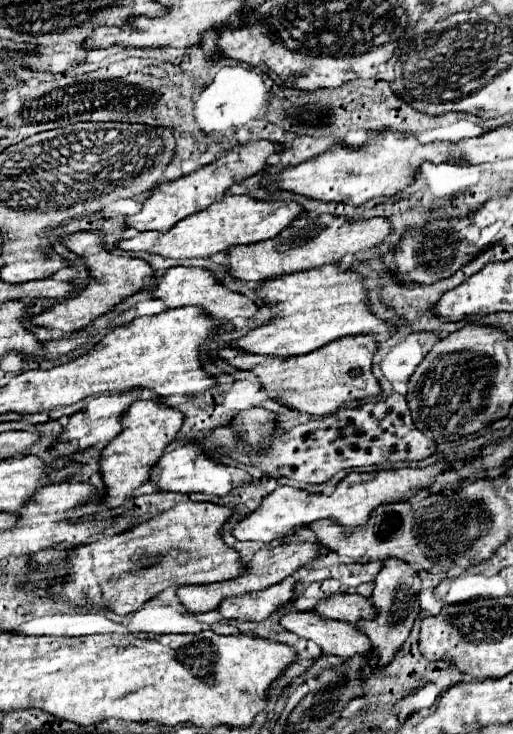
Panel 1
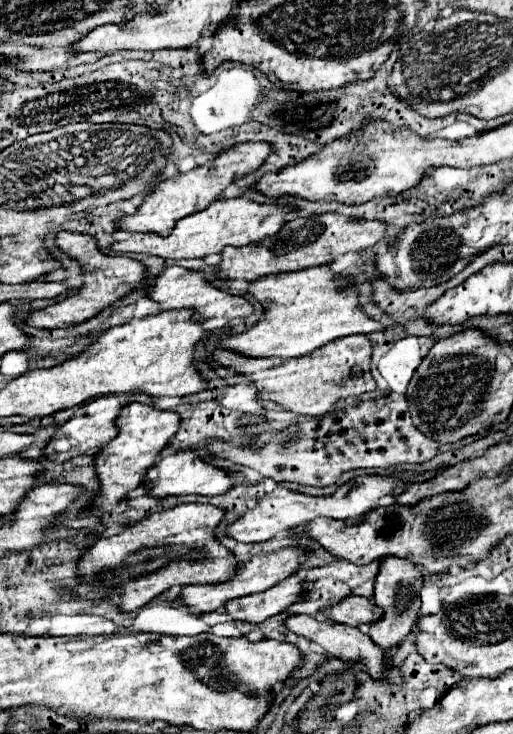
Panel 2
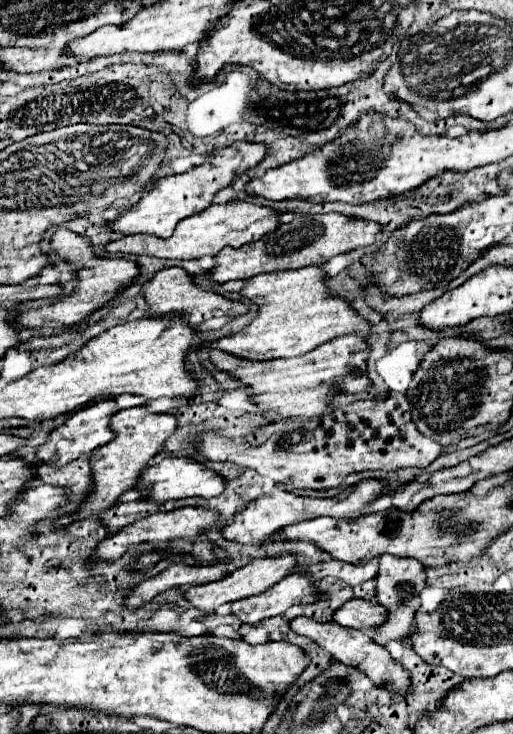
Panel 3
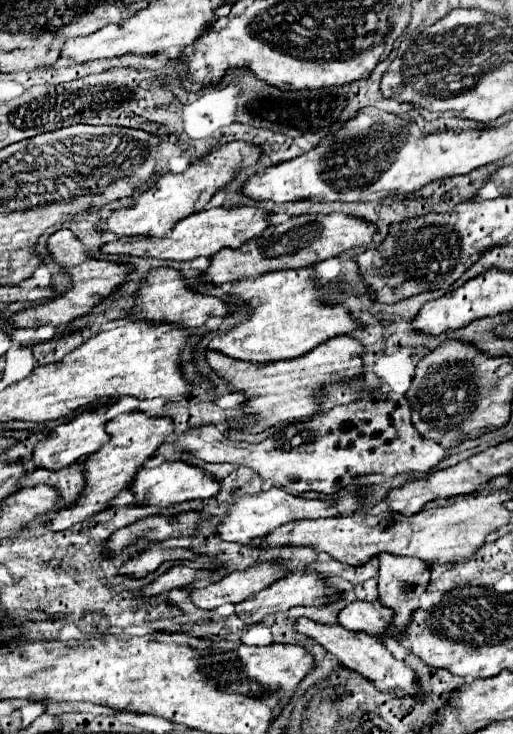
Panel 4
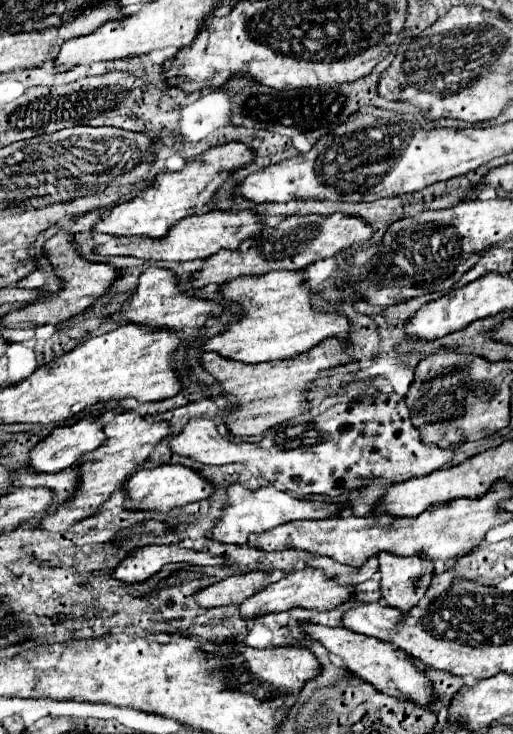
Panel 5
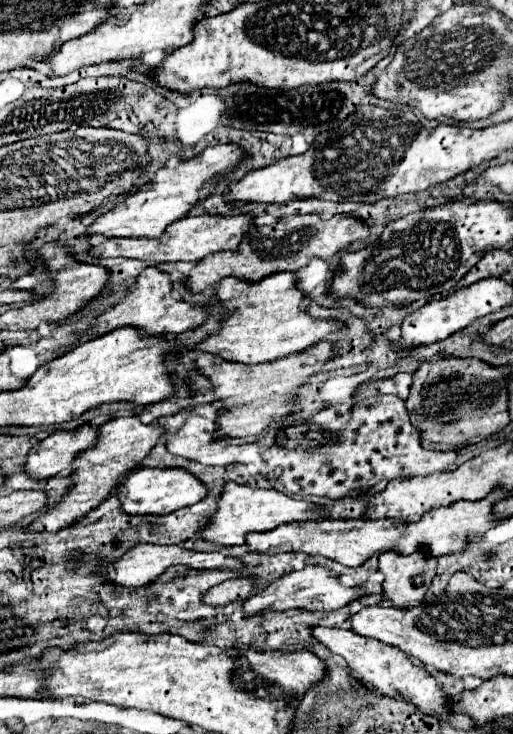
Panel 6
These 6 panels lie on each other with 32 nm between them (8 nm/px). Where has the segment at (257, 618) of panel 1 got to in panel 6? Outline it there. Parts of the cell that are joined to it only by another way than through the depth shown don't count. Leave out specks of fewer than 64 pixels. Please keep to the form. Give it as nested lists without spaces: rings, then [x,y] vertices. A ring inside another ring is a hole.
[[[306,566],[300,572],[290,572],[282,578],[278,578],[276,582],[272,582],[268,588],[264,588],[262,592],[250,596],[244,604],[242,610],[246,616],[264,612],[264,610],[290,610],[290,608],[300,608],[300,610],[318,610],[318,612],[330,612],[330,610],[338,610],[344,604],[360,598],[364,592],[358,590],[358,586],[342,586],[336,576],[332,576],[326,568],[322,566]]]

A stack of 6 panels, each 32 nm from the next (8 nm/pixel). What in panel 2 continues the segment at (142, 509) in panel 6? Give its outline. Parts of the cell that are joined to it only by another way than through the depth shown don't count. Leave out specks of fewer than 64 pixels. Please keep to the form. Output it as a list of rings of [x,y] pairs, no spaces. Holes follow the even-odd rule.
[[[178,450],[174,454],[166,454],[158,464],[154,464],[148,470],[148,484],[152,488],[152,496],[168,496],[168,494],[204,494],[204,496],[218,496],[226,494],[234,482],[242,480],[242,472],[230,472],[216,468],[212,464],[206,464],[194,450]]]

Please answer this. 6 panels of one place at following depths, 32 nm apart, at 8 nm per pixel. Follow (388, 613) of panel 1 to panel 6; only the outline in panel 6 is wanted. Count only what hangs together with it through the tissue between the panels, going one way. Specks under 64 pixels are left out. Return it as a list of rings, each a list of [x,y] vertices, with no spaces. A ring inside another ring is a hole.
[[[396,552],[380,554],[380,572],[384,574],[384,594],[386,600],[396,608],[418,606],[436,576],[436,560],[430,556],[420,556],[414,552],[410,556],[400,556]]]

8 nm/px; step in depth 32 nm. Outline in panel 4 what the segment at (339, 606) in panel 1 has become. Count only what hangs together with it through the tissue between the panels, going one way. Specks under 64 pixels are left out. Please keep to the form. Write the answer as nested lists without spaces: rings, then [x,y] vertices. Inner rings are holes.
[[[354,600],[344,610],[338,612],[338,624],[356,632],[382,634],[384,628],[390,624],[390,620],[392,610],[382,606],[378,600],[374,602]]]

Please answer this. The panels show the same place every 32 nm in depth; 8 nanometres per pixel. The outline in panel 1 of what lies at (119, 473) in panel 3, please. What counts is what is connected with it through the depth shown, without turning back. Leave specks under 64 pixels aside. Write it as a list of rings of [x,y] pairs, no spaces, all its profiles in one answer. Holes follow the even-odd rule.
[[[160,398],[136,400],[124,414],[122,424],[124,424],[122,432],[114,438],[112,444],[108,444],[102,450],[102,458],[100,458],[102,476],[108,488],[108,496],[106,496],[108,508],[122,506],[122,502],[128,500],[136,488],[140,488],[150,480],[150,472],[154,464],[166,452],[166,446],[174,442],[174,438],[178,436],[184,424],[184,414],[172,406],[162,404]]]

